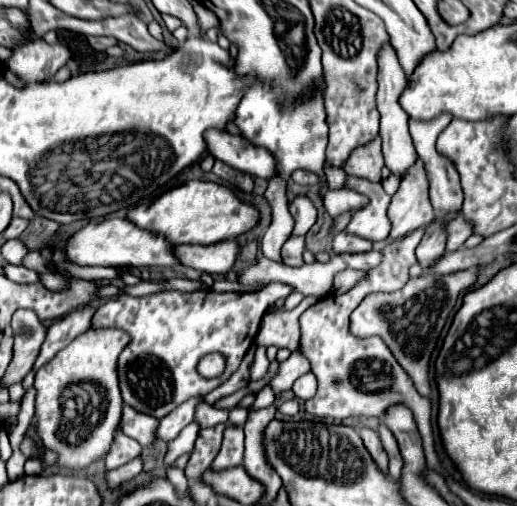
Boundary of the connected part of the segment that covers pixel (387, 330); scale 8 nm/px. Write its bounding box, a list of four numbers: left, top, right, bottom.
[350,269,476,397]

